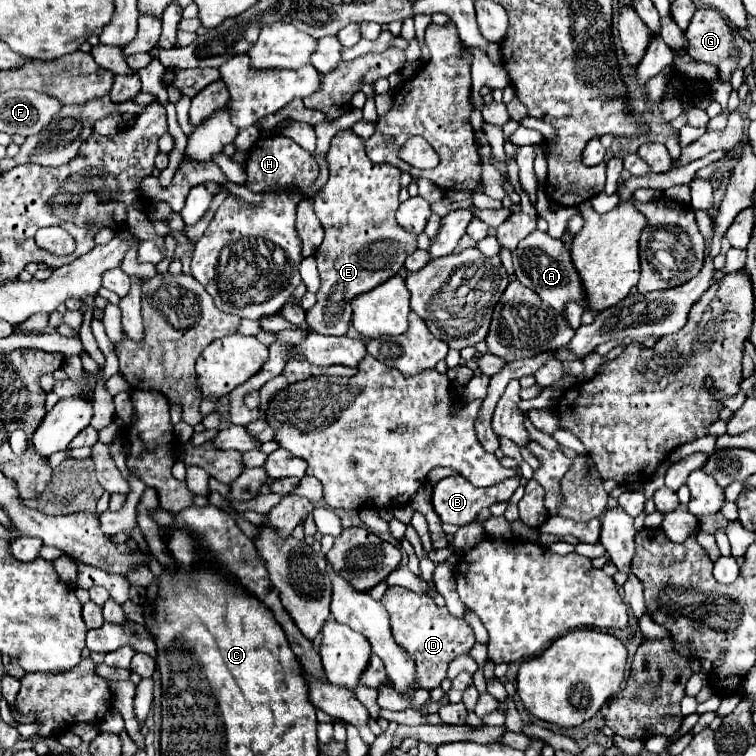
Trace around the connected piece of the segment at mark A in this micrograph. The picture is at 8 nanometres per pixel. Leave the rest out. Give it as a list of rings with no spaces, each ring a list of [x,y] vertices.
[[[533,230],[527,238],[523,238],[523,242],[519,242],[519,246],[513,250],[513,270],[515,278],[523,286],[535,290],[541,296],[541,300],[555,310],[565,310],[567,300],[583,304],[583,288],[579,284],[581,278],[575,266],[571,264],[569,248],[565,246],[565,242],[551,238],[547,232]]]

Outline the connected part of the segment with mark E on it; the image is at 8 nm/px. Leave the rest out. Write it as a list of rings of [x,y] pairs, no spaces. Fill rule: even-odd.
[[[349,128],[333,136],[331,150],[327,154],[329,180],[315,198],[315,214],[325,230],[325,240],[319,246],[315,260],[321,276],[321,288],[317,292],[317,302],[307,310],[309,330],[323,336],[345,336],[351,322],[351,300],[363,292],[373,290],[387,278],[403,268],[405,258],[417,250],[417,236],[403,230],[395,220],[395,210],[399,208],[399,176],[401,172],[391,164],[375,164],[365,154],[365,142]]]

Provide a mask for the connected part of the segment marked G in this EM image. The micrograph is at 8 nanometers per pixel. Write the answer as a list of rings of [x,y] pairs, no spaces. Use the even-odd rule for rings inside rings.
[[[699,8],[695,12],[695,16],[689,22],[689,28],[685,30],[685,38],[687,38],[689,56],[693,60],[697,60],[697,62],[713,64],[717,68],[717,78],[721,82],[729,82],[729,78],[731,78],[735,68],[745,68],[747,64],[751,64],[751,44],[745,38],[733,38],[731,28],[723,20],[723,16],[717,10],[713,10],[713,8]],[[733,48],[737,48],[741,52],[741,56],[733,58],[731,56]]]

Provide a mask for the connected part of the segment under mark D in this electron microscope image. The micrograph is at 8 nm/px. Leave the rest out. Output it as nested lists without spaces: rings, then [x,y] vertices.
[[[393,586],[385,592],[381,604],[385,606],[391,618],[393,640],[401,648],[405,648],[405,652],[413,658],[417,666],[417,680],[415,680],[417,688],[425,688],[425,690],[437,688],[445,680],[449,664],[459,654],[467,654],[475,644],[475,634],[471,626],[465,620],[453,618],[447,608],[437,606],[435,600],[425,594],[415,594],[407,588]]]

